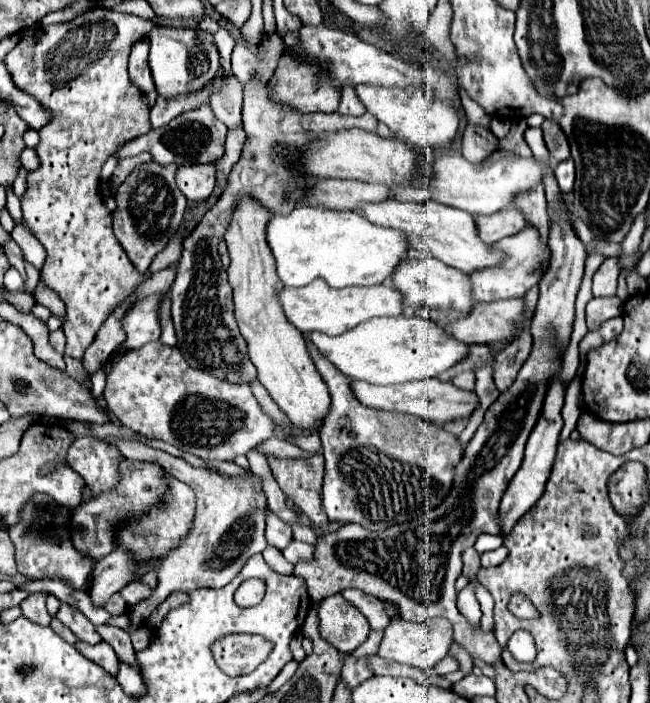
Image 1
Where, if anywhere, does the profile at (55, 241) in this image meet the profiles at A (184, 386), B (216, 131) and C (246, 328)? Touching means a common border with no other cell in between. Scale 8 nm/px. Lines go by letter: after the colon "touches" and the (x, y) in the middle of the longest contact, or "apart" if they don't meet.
A: apart
B: touches (129, 141)
C: apart

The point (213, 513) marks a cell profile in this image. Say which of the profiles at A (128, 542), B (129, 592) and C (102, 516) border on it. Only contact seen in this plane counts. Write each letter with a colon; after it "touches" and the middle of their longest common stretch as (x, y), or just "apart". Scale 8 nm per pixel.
A: touches (194, 512)
B: touches (142, 601)
C: touches (147, 461)

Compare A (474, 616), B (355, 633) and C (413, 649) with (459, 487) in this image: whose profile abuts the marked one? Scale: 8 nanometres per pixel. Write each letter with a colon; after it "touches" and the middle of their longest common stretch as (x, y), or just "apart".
A: touches (463, 614)
B: touches (330, 595)
C: touches (431, 618)

